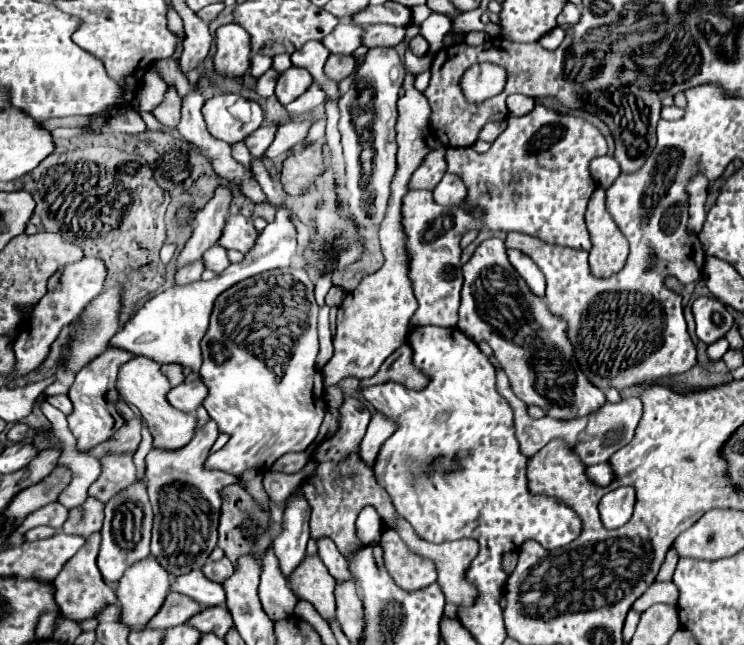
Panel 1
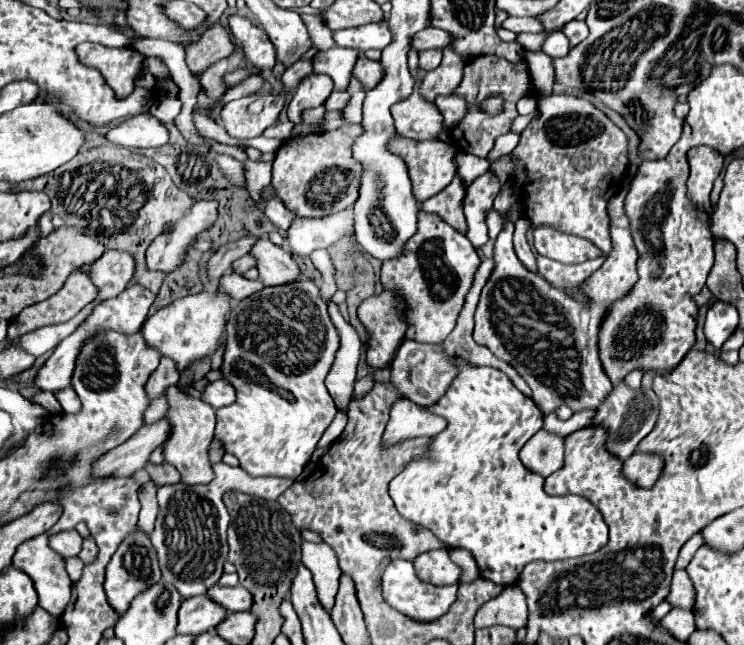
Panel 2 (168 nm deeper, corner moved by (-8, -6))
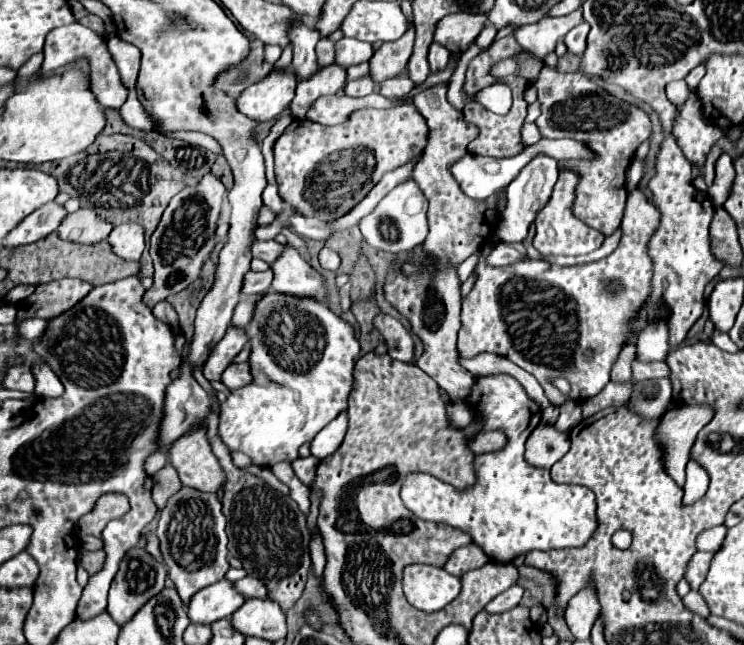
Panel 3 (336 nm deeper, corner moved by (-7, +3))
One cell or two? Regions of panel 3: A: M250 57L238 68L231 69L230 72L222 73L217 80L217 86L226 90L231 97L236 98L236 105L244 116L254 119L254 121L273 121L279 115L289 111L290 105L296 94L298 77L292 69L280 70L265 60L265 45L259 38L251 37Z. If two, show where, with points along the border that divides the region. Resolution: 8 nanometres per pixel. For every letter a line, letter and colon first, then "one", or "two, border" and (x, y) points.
A: two, border (273, 67), (261, 80), (247, 86), (238, 95), (238, 98)

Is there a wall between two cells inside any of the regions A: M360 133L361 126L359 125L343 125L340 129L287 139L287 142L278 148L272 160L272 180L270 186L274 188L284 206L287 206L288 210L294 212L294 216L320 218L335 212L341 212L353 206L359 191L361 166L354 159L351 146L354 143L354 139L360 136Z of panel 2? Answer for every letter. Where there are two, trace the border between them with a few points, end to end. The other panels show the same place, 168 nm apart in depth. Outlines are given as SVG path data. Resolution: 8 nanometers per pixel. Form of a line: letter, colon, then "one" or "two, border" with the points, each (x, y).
A: one

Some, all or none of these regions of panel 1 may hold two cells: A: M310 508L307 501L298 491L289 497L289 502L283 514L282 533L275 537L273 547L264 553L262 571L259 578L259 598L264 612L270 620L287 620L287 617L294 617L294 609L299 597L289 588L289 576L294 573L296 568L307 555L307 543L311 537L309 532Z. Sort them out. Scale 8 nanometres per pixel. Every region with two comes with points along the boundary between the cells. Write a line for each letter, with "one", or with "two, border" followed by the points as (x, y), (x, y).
A: two, border (272, 548), (278, 560), (279, 569), (288, 579)

